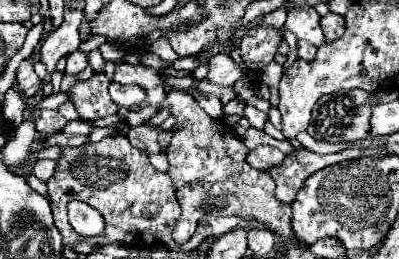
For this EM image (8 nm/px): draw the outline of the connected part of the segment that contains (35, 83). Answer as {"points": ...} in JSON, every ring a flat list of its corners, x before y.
{"points":[[24,59,16,71,16,87,26,95,26,97,32,97,34,93,40,91,42,87,42,79,36,75,34,71,34,65,30,59]]}

